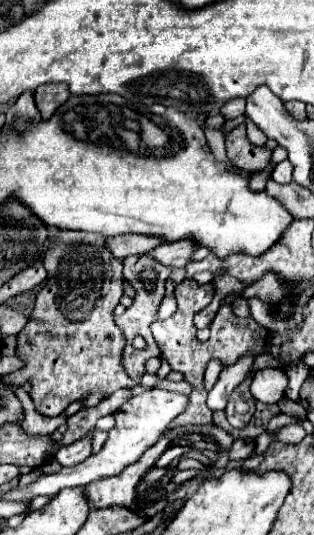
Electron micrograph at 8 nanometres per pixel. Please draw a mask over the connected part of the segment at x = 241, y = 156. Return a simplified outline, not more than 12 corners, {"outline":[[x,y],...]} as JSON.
{"outline":[[246,126],[226,132],[226,150],[234,166],[264,170],[270,150],[252,146]]}

